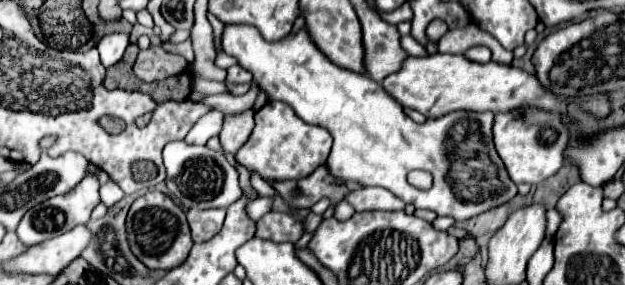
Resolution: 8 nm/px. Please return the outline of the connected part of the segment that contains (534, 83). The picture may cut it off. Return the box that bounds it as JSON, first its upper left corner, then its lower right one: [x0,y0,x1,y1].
[382,53,570,123]

